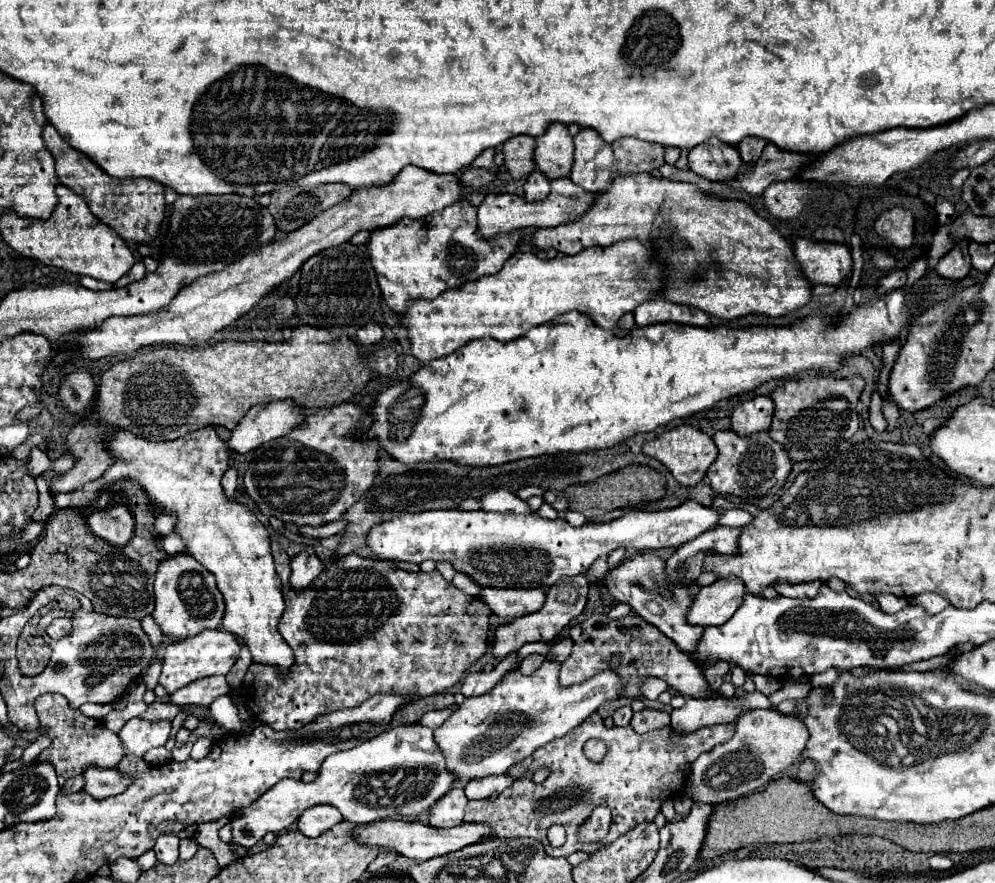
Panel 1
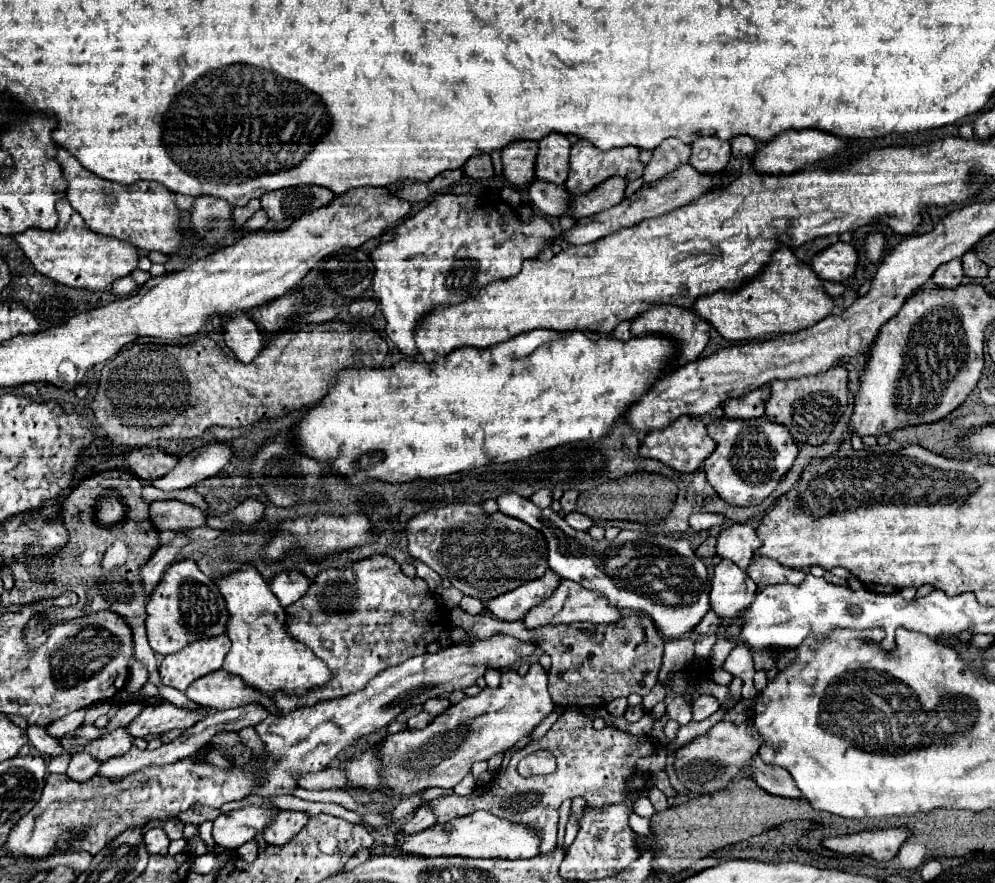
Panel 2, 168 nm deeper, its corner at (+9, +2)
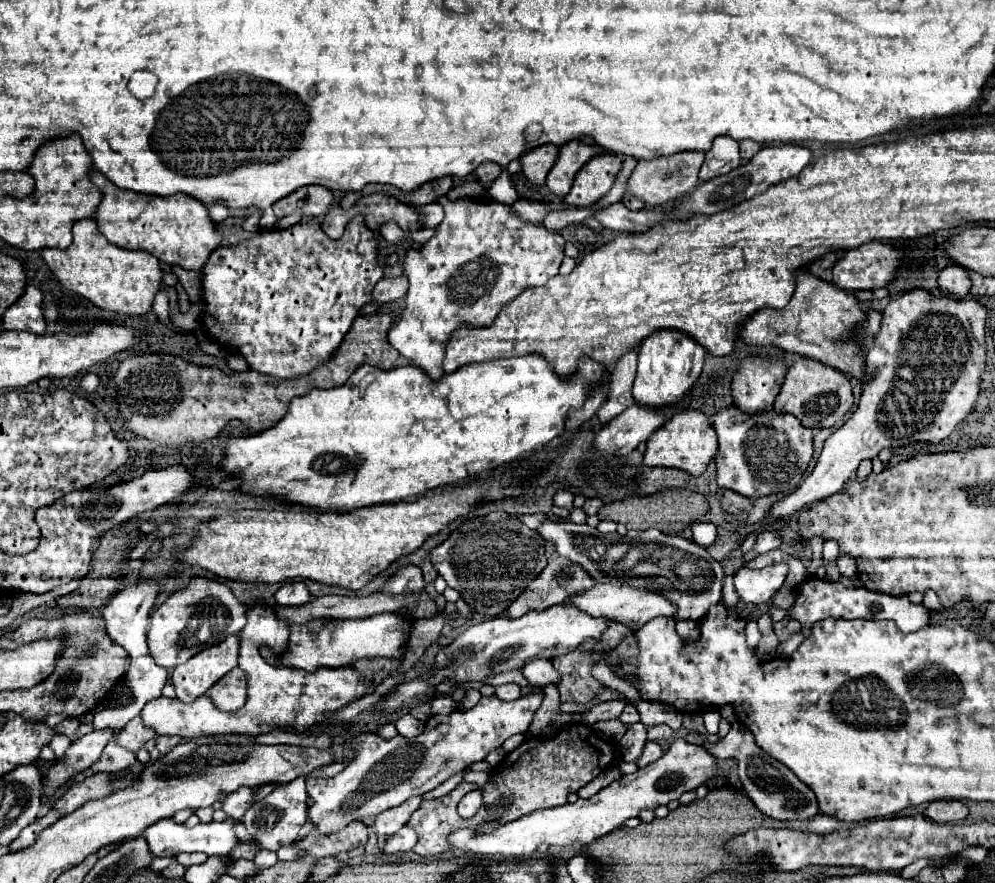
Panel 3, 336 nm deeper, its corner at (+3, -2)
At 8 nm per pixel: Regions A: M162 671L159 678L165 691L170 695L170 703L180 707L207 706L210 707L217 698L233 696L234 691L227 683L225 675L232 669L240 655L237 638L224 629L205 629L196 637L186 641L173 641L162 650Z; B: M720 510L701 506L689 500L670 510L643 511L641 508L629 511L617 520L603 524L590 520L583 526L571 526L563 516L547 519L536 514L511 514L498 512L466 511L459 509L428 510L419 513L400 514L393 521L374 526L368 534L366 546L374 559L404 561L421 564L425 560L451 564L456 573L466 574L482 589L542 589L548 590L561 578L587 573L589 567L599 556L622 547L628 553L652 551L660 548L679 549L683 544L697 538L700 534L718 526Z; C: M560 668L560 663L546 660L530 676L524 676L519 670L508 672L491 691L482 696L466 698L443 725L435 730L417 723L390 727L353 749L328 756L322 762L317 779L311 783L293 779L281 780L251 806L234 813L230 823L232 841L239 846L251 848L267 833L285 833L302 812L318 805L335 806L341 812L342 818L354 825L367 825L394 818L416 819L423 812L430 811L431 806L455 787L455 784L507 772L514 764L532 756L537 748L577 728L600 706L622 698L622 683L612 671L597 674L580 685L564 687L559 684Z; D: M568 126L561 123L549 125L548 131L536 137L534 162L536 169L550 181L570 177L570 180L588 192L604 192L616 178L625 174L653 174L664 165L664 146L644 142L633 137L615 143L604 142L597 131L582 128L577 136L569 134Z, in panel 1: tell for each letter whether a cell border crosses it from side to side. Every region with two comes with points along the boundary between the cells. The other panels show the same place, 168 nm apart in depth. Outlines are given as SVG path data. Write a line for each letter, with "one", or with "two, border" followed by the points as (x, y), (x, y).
A: two, border (224, 675), (216, 674), (199, 677), (169, 694)
B: one
C: two, border (434, 730), (433, 741), (443, 755), (445, 768), (457, 782)
D: two, border (574, 137), (573, 162), (568, 175)

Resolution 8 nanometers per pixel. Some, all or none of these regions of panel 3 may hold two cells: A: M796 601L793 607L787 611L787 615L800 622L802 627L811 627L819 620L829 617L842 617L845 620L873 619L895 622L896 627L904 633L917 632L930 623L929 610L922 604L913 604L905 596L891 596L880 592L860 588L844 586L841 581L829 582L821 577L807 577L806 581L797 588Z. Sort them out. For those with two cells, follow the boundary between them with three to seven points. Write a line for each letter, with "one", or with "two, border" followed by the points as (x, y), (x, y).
A: one

